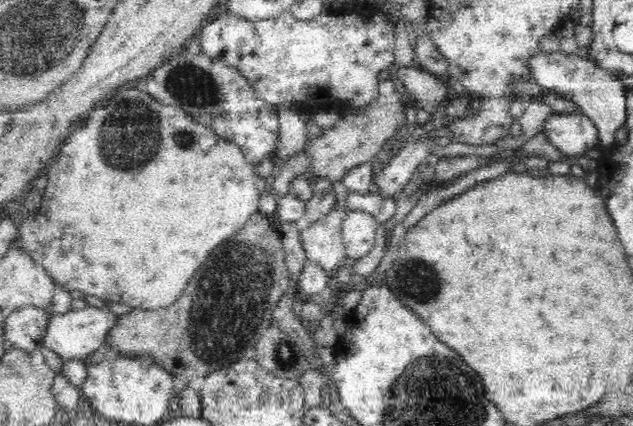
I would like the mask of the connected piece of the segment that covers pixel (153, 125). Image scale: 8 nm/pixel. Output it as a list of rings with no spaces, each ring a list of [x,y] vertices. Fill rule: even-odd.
[[[140,84],[140,90],[138,88],[130,88],[130,90],[126,90],[126,87],[121,88],[115,92],[108,105],[104,108],[96,108],[92,109],[88,115],[86,116],[86,120],[84,120],[84,126],[82,128],[78,128],[76,132],[72,132],[70,136],[66,137],[66,144],[60,148],[60,154],[56,156],[56,160],[52,162],[52,166],[48,168],[48,176],[50,176],[50,180],[48,180],[48,188],[46,188],[46,192],[44,192],[44,200],[42,200],[42,208],[38,210],[38,212],[34,212],[34,214],[28,213],[29,218],[23,218],[19,225],[19,232],[17,237],[17,245],[20,248],[24,249],[26,252],[30,253],[30,256],[34,257],[34,261],[38,263],[38,265],[42,265],[45,270],[52,277],[52,280],[55,283],[60,283],[60,285],[64,285],[66,290],[80,290],[86,295],[96,296],[101,298],[102,300],[108,302],[122,302],[122,304],[128,304],[130,307],[140,307],[145,309],[155,309],[170,306],[174,304],[174,301],[178,300],[180,294],[182,294],[182,290],[186,288],[186,284],[190,282],[190,278],[194,276],[194,272],[202,266],[202,262],[206,260],[206,256],[218,246],[218,244],[222,244],[224,240],[228,240],[230,236],[234,236],[234,232],[238,232],[238,228],[242,228],[250,217],[254,213],[258,213],[258,202],[260,202],[260,191],[258,191],[258,186],[256,185],[258,177],[254,174],[254,170],[251,169],[251,166],[246,161],[246,157],[244,153],[230,141],[226,141],[222,139],[218,134],[209,126],[204,124],[200,124],[194,117],[189,115],[184,109],[178,108],[175,106],[162,104],[158,99],[154,98],[148,91],[144,90],[143,86]]]

